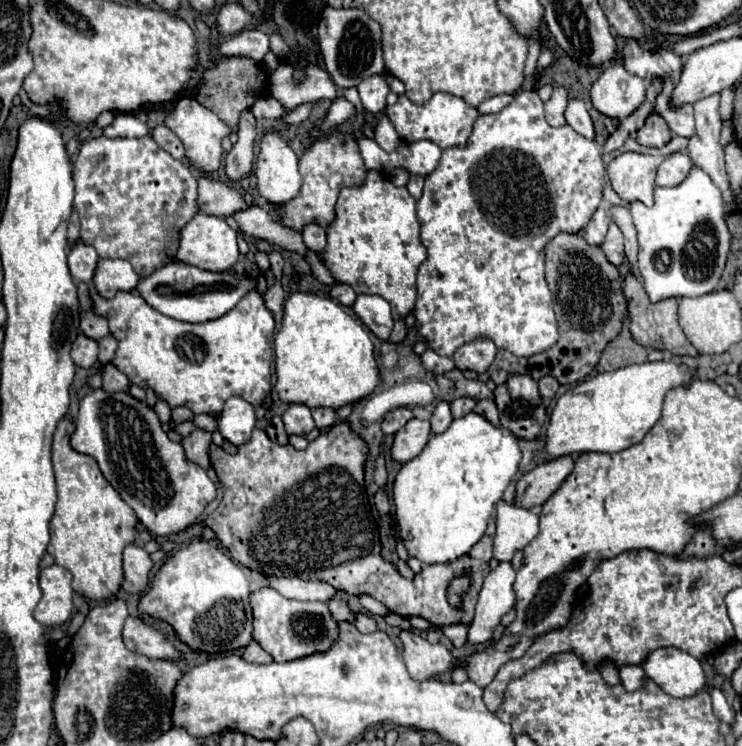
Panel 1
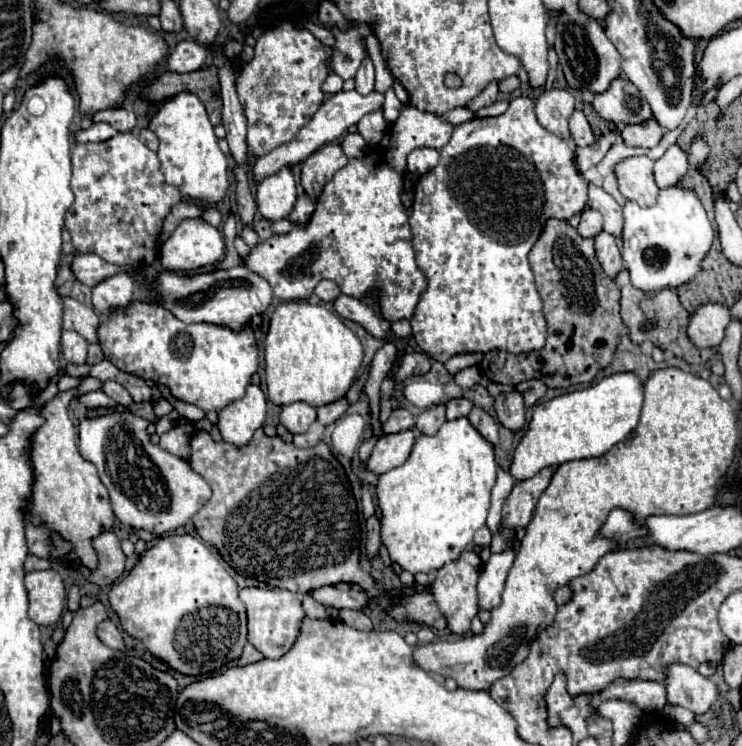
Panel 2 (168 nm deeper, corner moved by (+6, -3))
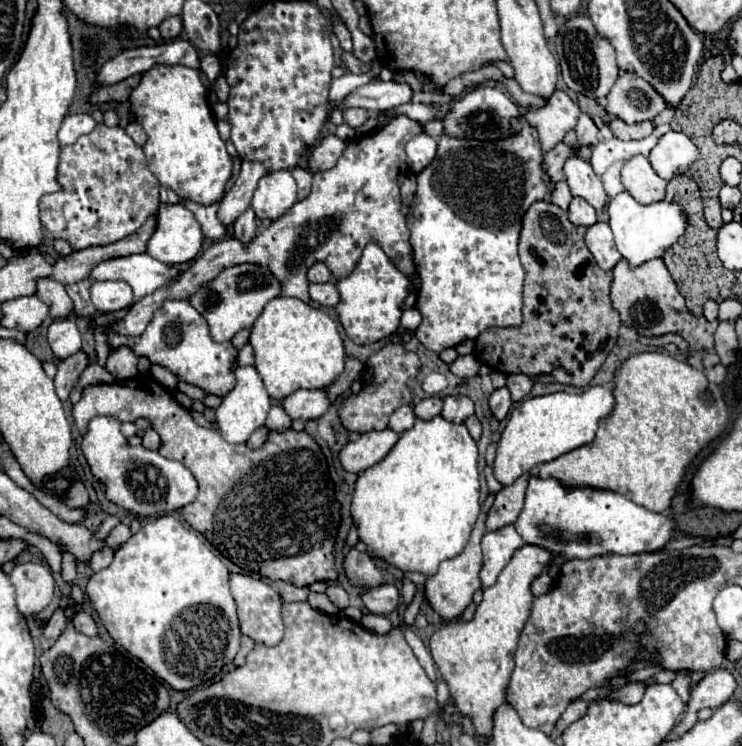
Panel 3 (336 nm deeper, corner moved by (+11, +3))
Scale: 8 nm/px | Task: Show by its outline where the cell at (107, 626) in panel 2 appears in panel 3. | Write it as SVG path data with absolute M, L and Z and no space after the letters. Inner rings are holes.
M85 611L73 613L71 623L73 623L73 627L75 627L79 633L83 633L83 635L91 635L91 637L97 635L97 625L95 625L93 617L91 617L89 613L85 613Z

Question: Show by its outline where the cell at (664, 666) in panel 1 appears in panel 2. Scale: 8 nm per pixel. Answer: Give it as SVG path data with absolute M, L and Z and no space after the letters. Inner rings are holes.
M672 663L664 669L664 681L668 705L680 705L696 715L706 713L712 703L720 697L716 685L702 677L696 669L680 663Z

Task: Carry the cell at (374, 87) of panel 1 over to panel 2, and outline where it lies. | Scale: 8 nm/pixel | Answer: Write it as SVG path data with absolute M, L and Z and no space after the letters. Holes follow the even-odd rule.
M370 57L364 59L364 63L362 63L362 67L358 69L354 81L356 81L356 91L358 91L360 95L368 95L368 93L374 91L374 65L372 65Z

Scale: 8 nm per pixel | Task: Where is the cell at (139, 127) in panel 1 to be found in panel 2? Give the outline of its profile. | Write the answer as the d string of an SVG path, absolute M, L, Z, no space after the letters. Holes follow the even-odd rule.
M92 123L88 129L76 133L76 143L88 143L88 141L100 143L108 141L114 135L118 135L118 131L110 123Z

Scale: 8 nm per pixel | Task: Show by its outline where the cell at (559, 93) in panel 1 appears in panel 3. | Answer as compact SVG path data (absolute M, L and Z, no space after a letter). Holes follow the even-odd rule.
M555 91L553 97L547 99L547 105L541 109L529 109L525 119L531 127L537 129L539 143L543 151L553 149L563 135L577 125L577 117L581 109L565 91Z

